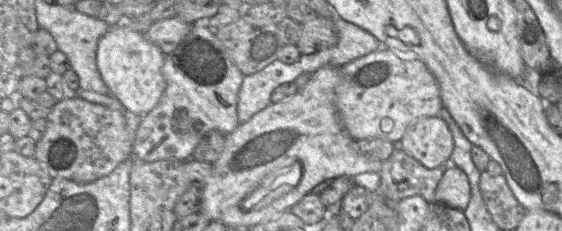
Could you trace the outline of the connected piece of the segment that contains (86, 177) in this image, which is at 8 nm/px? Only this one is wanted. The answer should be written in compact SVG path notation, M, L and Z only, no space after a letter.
M76 96L56 102L46 120L47 128L36 144L34 158L52 179L92 182L110 174L121 162L133 158L134 136L118 110Z

